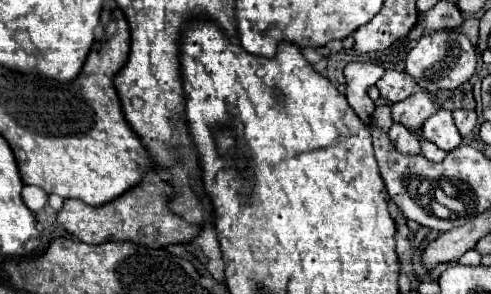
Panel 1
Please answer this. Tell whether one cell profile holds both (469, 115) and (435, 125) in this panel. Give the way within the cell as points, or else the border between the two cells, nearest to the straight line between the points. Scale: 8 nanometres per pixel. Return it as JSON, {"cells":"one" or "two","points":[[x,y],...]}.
{"cells":"two","points":[[453,112],[453,119],[456,128],[458,129],[460,136],[463,138]]}

